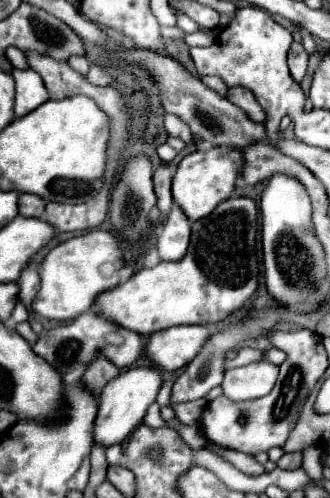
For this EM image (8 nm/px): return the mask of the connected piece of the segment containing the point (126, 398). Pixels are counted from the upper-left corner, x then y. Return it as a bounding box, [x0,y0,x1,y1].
[94,366,164,448]

